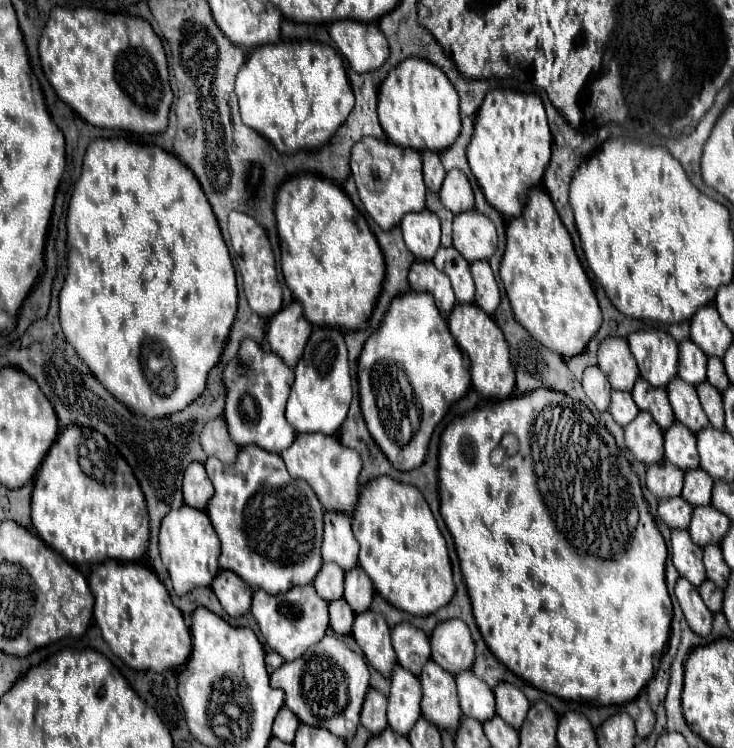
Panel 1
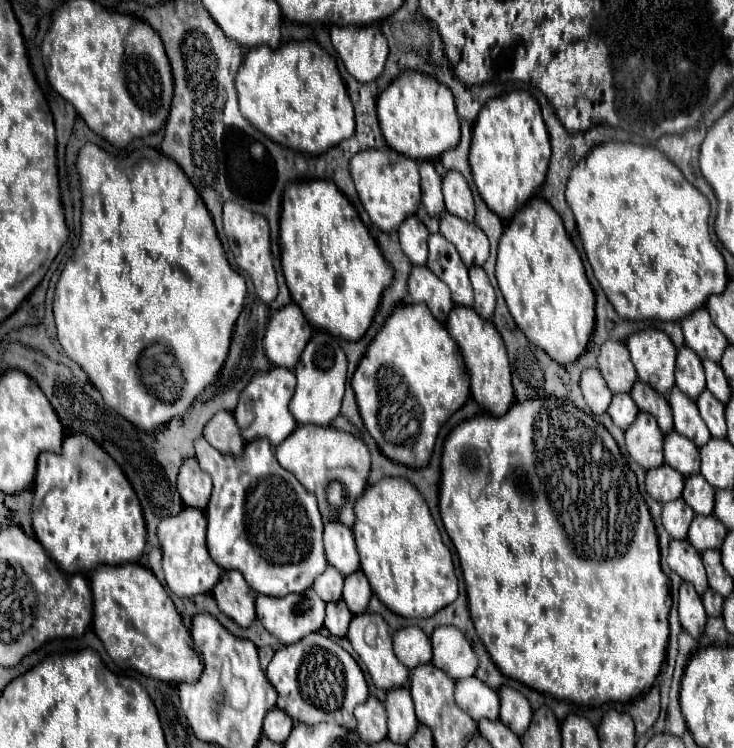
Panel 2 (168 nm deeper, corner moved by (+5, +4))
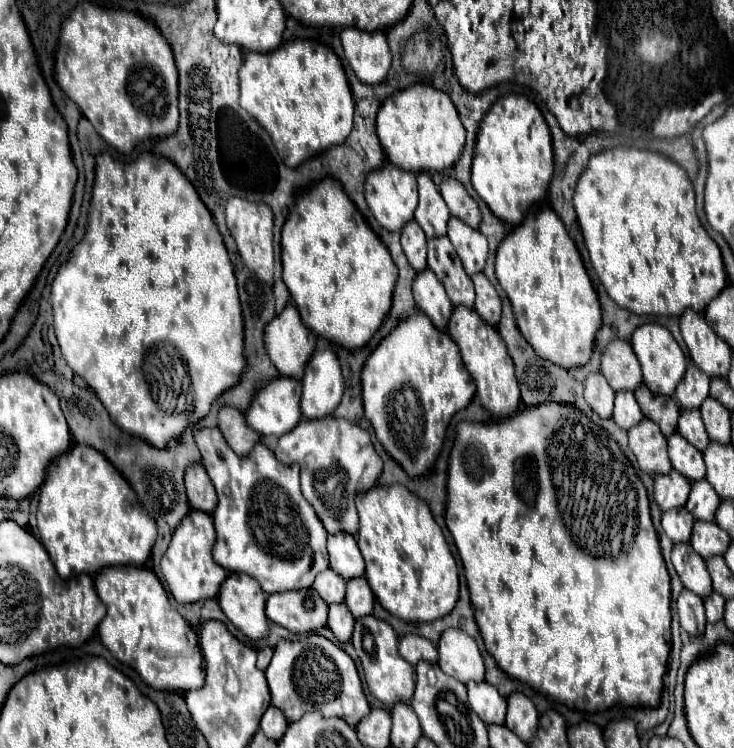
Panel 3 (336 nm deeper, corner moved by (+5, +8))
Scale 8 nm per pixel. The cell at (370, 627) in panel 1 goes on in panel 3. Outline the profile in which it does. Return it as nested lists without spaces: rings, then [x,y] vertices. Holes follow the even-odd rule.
[[[372,615],[358,619],[356,625],[354,625],[352,645],[354,645],[356,655],[358,655],[358,659],[362,663],[362,669],[364,669],[364,685],[368,687],[368,691],[378,701],[382,701],[386,707],[392,709],[394,703],[398,703],[398,701],[408,703],[412,699],[414,683],[416,683],[414,667],[400,657],[398,637],[396,637],[394,629],[386,621],[376,619]]]

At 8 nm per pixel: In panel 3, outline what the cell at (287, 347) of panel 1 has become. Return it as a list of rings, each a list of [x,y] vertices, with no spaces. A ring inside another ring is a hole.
[[[290,303],[266,325],[264,343],[280,375],[302,379],[302,371],[316,349],[316,335],[302,323],[298,309]]]

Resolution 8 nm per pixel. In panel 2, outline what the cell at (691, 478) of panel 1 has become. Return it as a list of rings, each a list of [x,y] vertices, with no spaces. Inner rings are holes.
[[[700,473],[688,475],[684,483],[682,499],[694,513],[710,515],[714,507],[714,487],[710,487],[710,483],[706,483],[706,479],[702,479]]]

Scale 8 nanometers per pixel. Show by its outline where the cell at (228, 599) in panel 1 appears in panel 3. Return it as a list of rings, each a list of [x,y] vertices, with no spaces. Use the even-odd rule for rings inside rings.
[[[230,573],[224,581],[218,603],[226,617],[248,639],[264,639],[268,635],[268,619],[264,613],[266,593],[256,579],[244,573]]]

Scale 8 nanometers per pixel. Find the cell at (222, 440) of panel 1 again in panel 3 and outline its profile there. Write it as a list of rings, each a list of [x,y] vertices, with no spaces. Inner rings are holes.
[[[224,407],[218,413],[218,429],[222,431],[224,439],[230,443],[232,451],[246,457],[254,449],[256,443],[262,441],[262,435],[258,435],[254,429],[248,427],[246,417],[242,411],[234,407]]]

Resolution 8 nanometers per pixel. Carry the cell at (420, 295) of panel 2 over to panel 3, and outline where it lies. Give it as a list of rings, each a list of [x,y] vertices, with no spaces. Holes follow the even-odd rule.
[[[430,269],[420,271],[414,279],[412,291],[414,291],[414,301],[418,309],[430,317],[430,321],[438,331],[446,331],[446,323],[452,315],[452,303],[442,283],[438,283],[436,275]]]

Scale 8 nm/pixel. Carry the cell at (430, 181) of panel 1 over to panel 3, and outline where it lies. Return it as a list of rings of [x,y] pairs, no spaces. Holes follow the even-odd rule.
[[[418,173],[418,195],[420,201],[414,211],[414,219],[424,229],[426,237],[446,235],[450,211],[428,173]]]

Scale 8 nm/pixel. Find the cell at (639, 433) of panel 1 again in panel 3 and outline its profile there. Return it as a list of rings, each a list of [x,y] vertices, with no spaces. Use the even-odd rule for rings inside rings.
[[[642,419],[638,425],[628,429],[630,449],[634,451],[638,465],[648,475],[666,473],[672,469],[666,451],[666,437],[658,429],[658,425],[650,419]]]

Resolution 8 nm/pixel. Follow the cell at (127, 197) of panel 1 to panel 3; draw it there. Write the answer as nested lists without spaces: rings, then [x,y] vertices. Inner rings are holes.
[[[145,152],[134,163],[118,163],[108,153],[102,153],[96,157],[96,181],[94,181],[94,193],[92,193],[92,207],[90,207],[90,219],[88,219],[88,231],[86,237],[80,241],[80,245],[74,247],[70,259],[60,267],[56,279],[52,281],[52,309],[54,309],[54,331],[58,337],[58,345],[62,349],[62,355],[70,369],[80,375],[92,391],[102,399],[102,405],[106,411],[110,411],[110,419],[118,423],[124,431],[130,431],[130,435],[144,439],[152,447],[166,447],[170,441],[180,439],[182,431],[194,423],[200,423],[208,411],[210,405],[238,379],[242,377],[242,371],[246,369],[246,357],[244,357],[244,343],[242,343],[242,309],[236,289],[236,277],[234,269],[228,257],[228,251],[224,247],[222,235],[190,185],[190,181],[174,167],[174,163]]]

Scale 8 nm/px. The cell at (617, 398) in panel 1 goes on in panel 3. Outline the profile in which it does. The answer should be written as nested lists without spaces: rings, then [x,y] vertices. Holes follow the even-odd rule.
[[[618,391],[616,393],[616,403],[614,403],[614,415],[612,419],[618,423],[622,429],[630,429],[636,423],[642,421],[642,411],[634,399],[632,391]]]

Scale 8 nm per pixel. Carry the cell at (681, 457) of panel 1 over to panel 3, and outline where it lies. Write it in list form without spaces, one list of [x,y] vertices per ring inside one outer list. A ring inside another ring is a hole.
[[[674,433],[672,437],[668,437],[668,455],[670,455],[672,467],[680,471],[680,475],[684,475],[686,479],[698,481],[706,475],[702,453],[696,447],[692,447],[680,433]]]

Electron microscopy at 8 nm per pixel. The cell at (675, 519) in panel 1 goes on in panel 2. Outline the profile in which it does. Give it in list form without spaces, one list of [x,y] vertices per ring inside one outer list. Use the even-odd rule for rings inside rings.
[[[682,499],[662,505],[662,525],[672,539],[686,539],[692,517],[694,513],[690,511],[690,507],[686,507]]]

